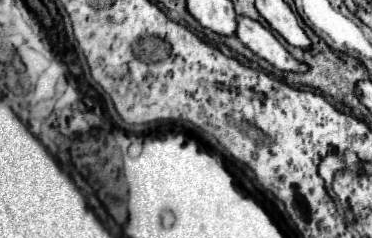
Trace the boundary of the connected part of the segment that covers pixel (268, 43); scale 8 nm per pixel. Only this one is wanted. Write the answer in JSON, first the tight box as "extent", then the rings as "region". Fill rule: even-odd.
{"extent":[236,17,308,73],"region":[[[238,17],[238,31],[236,35],[240,41],[252,49],[258,57],[266,59],[270,65],[274,65],[280,71],[292,71],[292,73],[306,73],[308,65],[296,61],[282,45],[280,41],[272,35],[270,29],[262,27],[258,21]]]}

